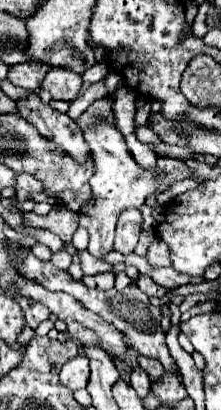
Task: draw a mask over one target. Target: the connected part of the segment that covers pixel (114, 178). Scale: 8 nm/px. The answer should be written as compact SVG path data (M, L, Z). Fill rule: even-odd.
M100 122L94 126L94 130L84 132L86 142L90 144L90 152L96 164L96 172L90 178L94 204L84 204L80 210L80 222L90 234L90 246L88 252L96 258L102 258L112 250L114 242L114 228L118 224L118 216L128 208L140 208L148 196L152 196L160 186L160 172L156 166L142 168L136 164L134 156L130 154L126 140L120 130L106 126L106 122Z

